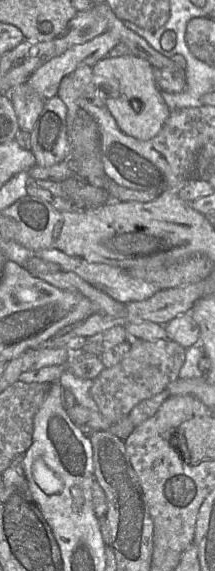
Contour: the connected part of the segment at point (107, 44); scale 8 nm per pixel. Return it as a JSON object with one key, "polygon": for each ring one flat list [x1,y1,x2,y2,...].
{"polygon":[[109,31,101,36,94,38,84,44,71,47,63,54,51,59,49,62,37,69,27,80,29,86,35,90,45,101,52,99,57,95,61,81,75,71,80,66,91,67,97,62,107,58,108,52,114,48,120,41]]}

